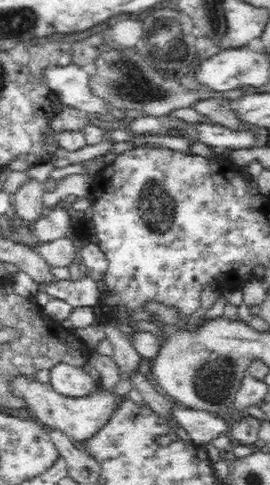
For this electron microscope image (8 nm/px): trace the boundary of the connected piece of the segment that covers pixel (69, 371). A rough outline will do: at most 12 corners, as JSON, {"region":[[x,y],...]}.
{"region":[[57,362],[50,387],[63,397],[87,397],[97,384],[83,368]]}

